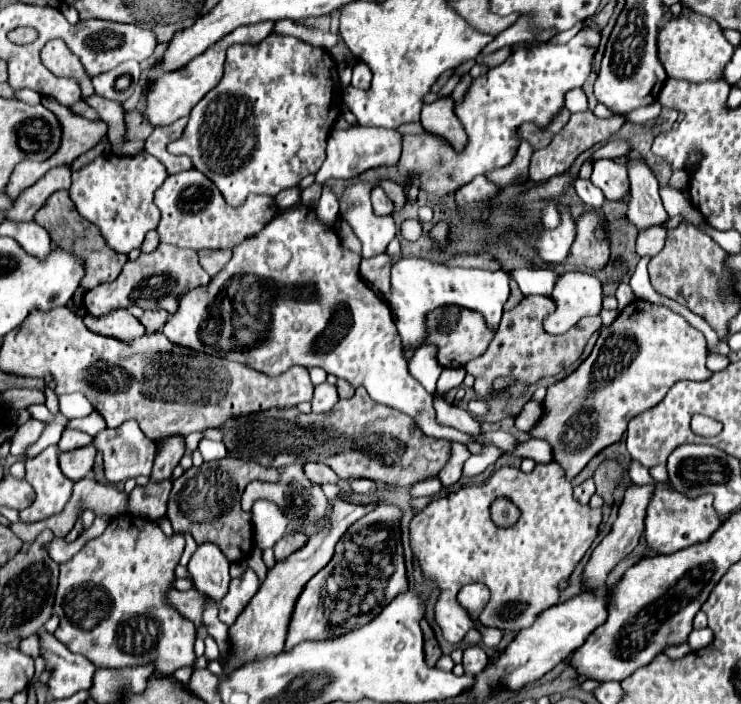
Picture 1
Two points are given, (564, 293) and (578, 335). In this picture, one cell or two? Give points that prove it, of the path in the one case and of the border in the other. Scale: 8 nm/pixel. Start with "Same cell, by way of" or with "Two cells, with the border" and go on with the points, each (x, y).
Two cells, with the border (549, 333), (550, 335), (564, 334), (565, 332), (568, 332), (573, 326), (576, 326), (583, 318), (599, 315)

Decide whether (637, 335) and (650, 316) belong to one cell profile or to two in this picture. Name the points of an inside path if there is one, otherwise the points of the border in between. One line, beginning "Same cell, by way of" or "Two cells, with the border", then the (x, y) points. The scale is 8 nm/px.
Same cell, by way of (641, 325)

